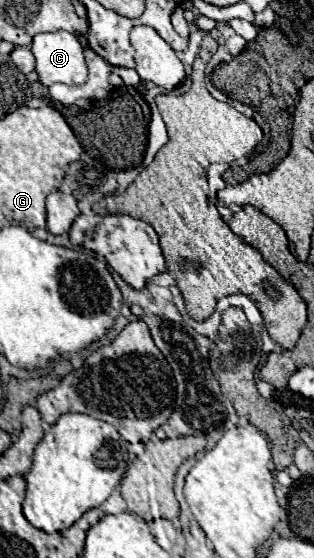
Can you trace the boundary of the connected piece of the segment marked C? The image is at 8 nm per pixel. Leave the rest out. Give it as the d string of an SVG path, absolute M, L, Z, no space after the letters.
M66 30L36 34L32 40L32 52L36 56L40 84L52 86L60 82L80 86L86 82L88 68L84 62L84 50L74 34Z

